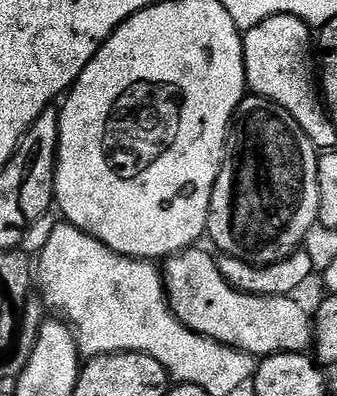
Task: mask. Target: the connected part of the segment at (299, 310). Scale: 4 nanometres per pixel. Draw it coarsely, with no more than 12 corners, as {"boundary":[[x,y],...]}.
{"boundary":[[213,254],[167,258],[164,292],[188,329],[257,359],[303,353],[314,321],[291,297],[222,279]]}

